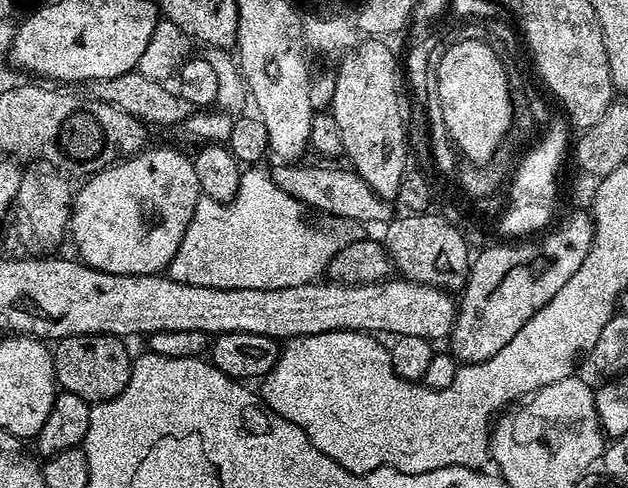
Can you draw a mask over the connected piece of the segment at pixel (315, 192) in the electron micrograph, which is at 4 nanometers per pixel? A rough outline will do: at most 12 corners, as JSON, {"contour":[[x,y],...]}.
{"contour":[[280,161],[274,183],[342,219],[391,221],[395,206],[355,170]]}

